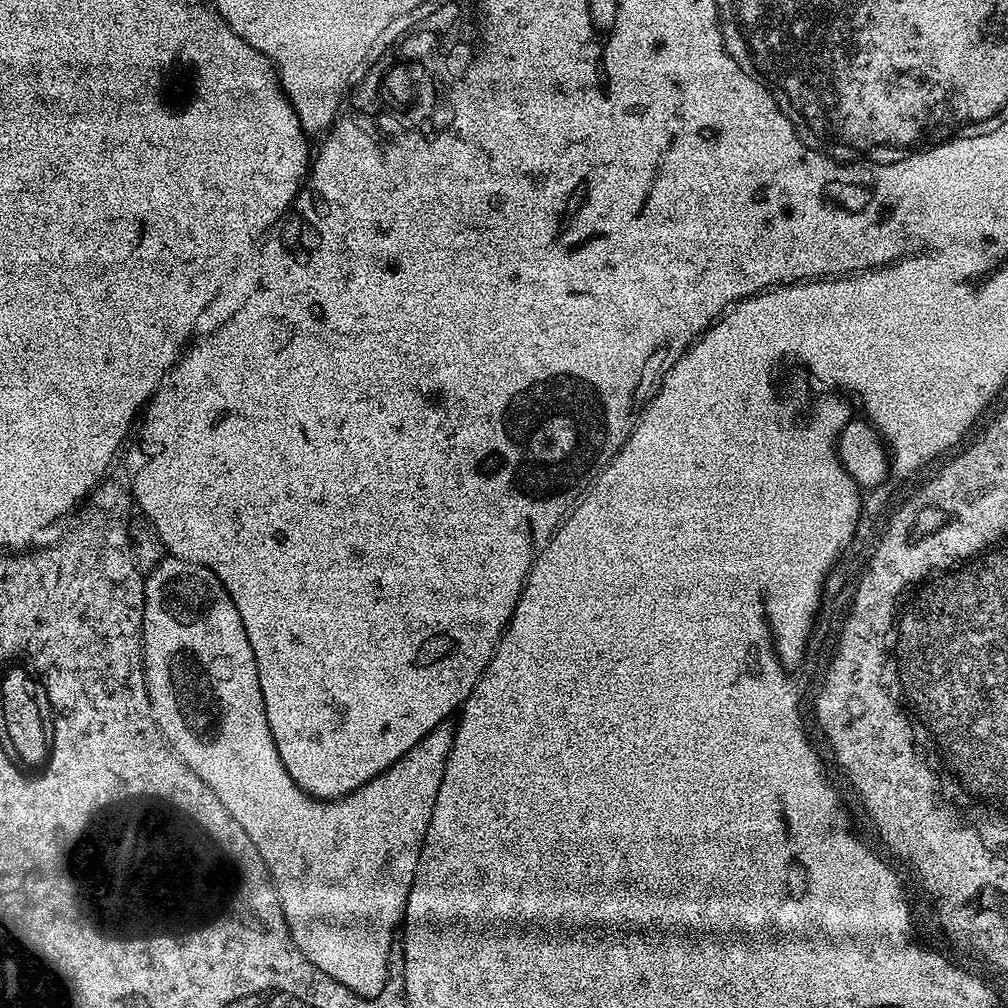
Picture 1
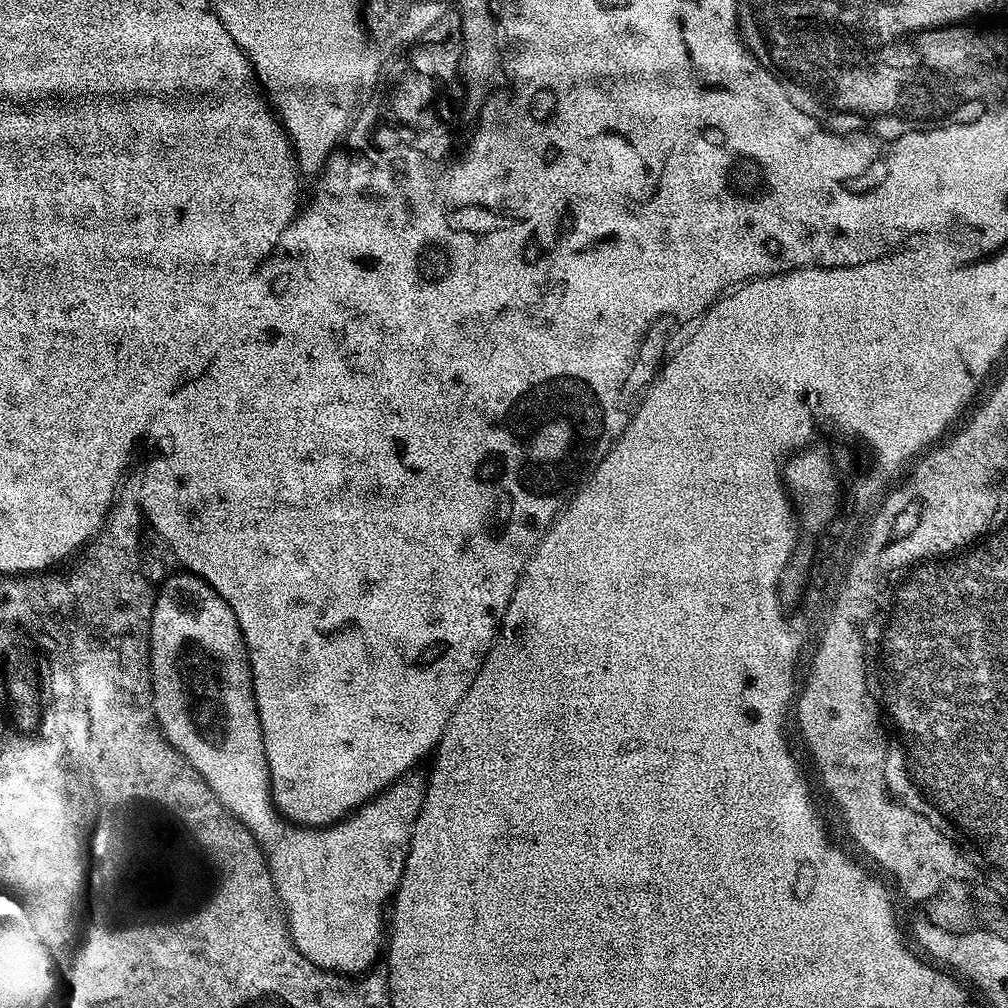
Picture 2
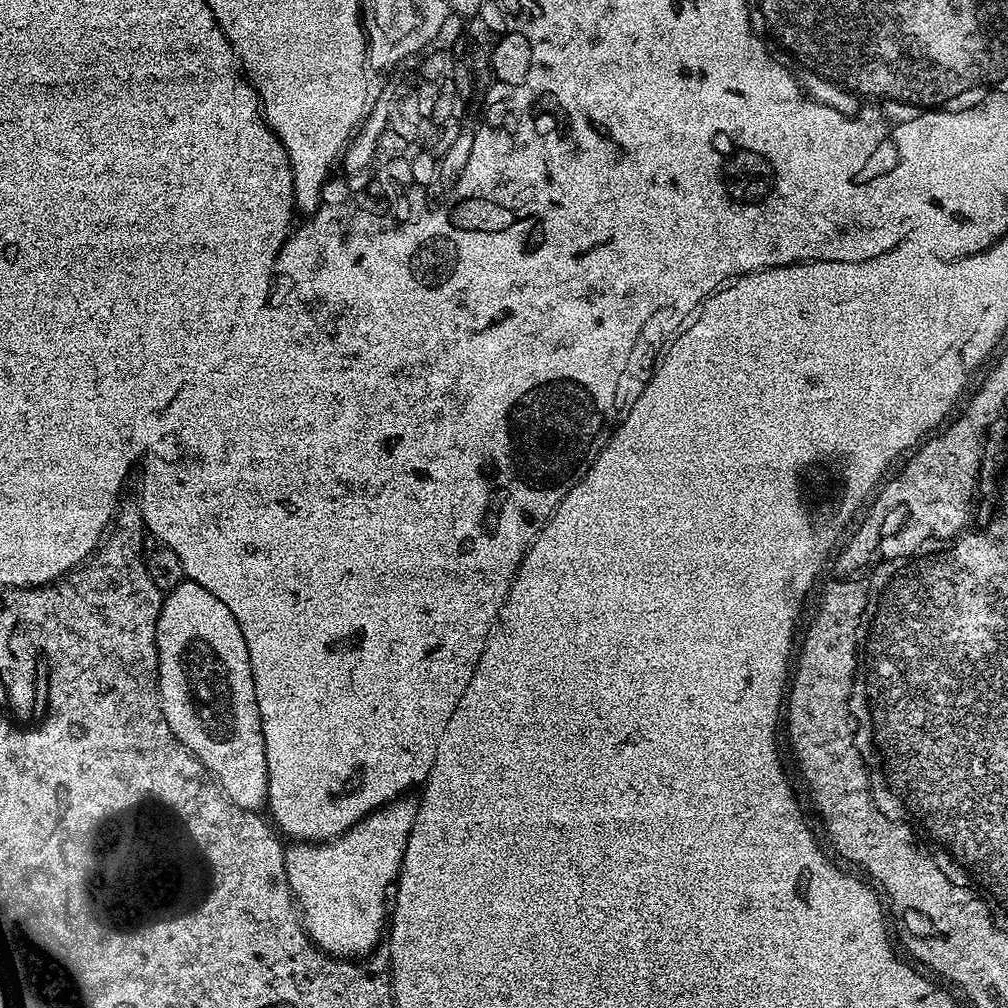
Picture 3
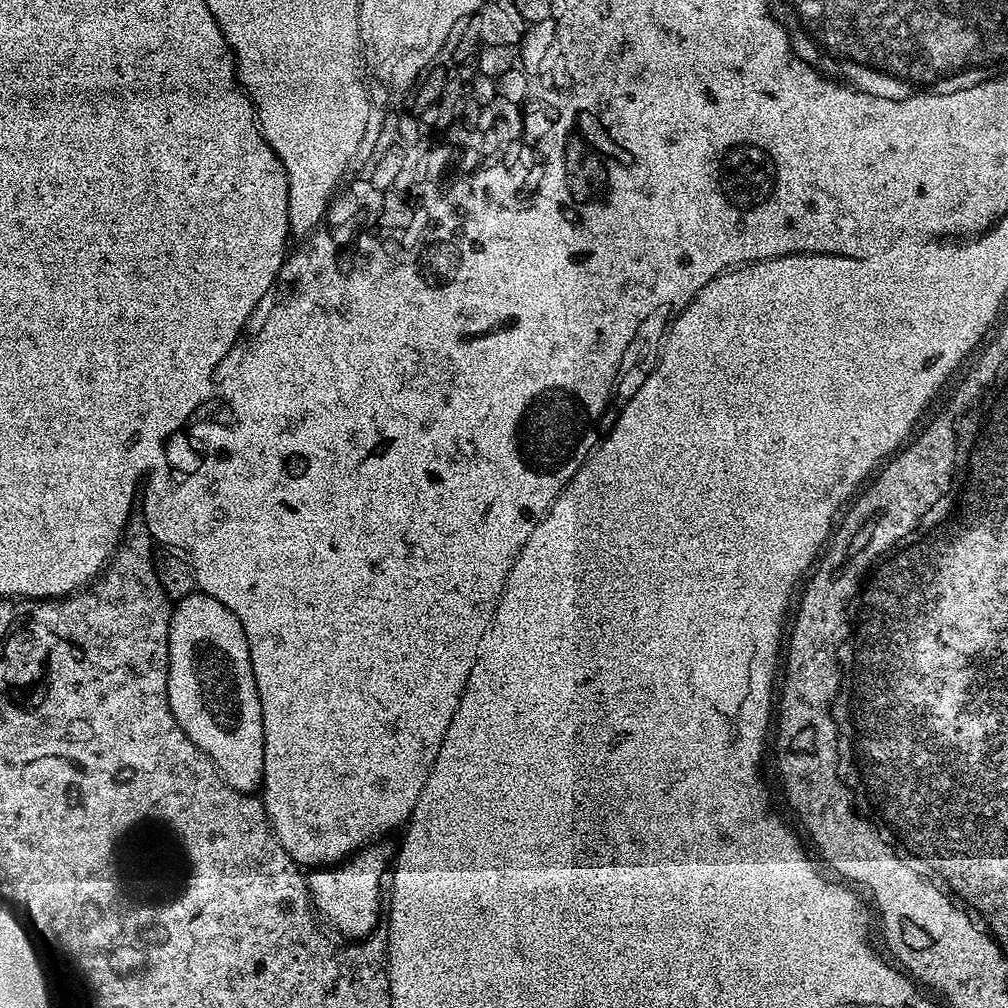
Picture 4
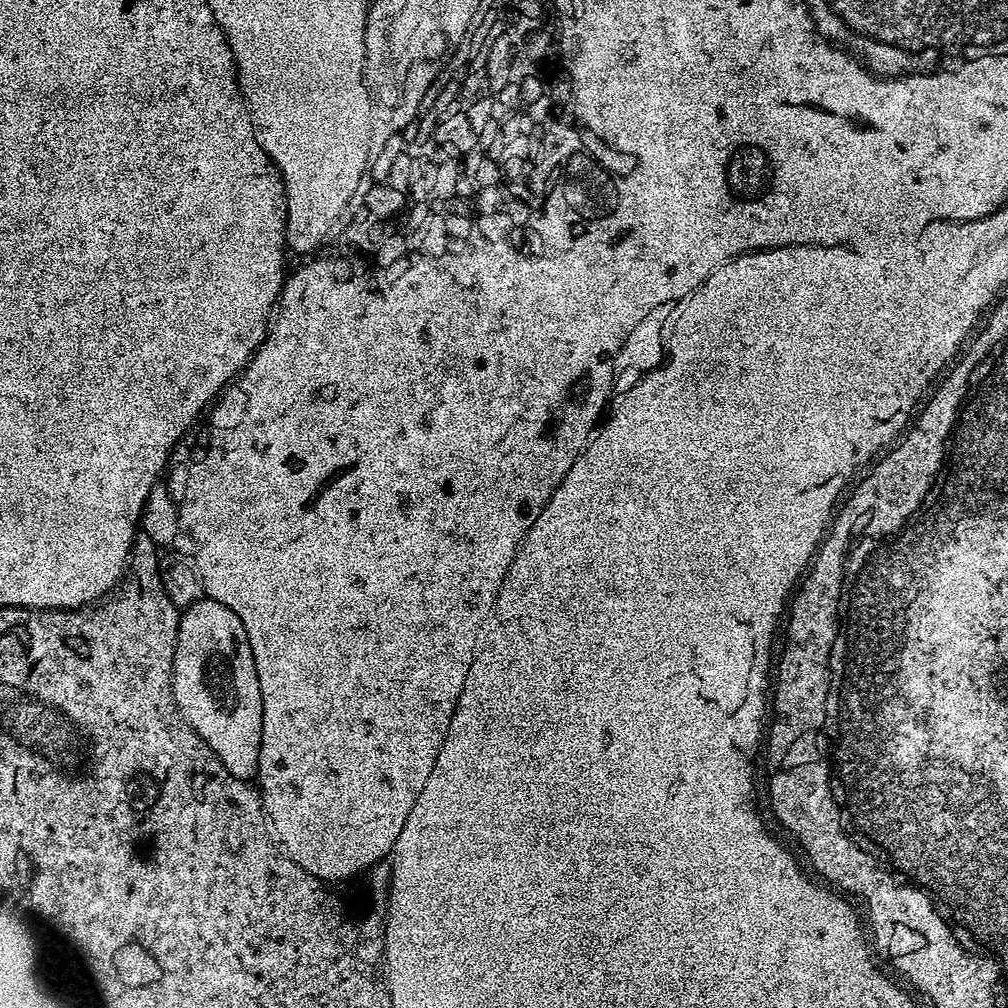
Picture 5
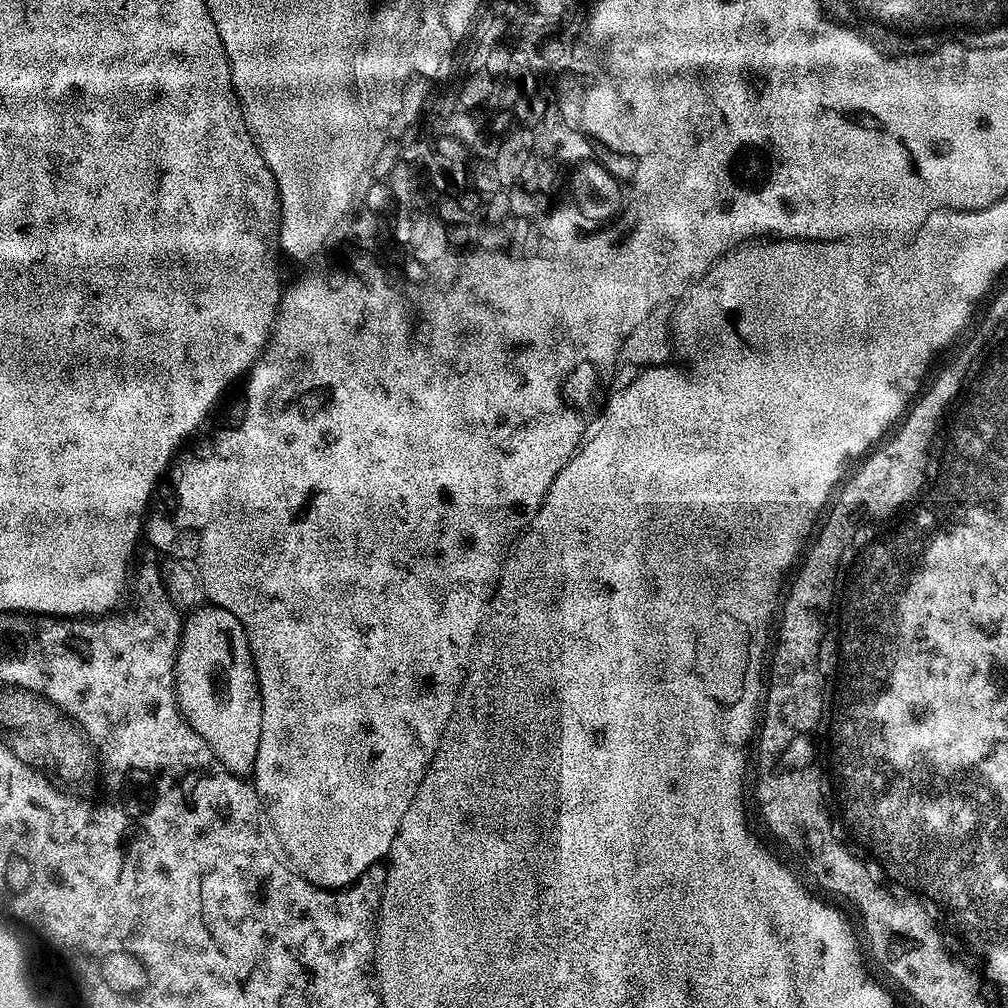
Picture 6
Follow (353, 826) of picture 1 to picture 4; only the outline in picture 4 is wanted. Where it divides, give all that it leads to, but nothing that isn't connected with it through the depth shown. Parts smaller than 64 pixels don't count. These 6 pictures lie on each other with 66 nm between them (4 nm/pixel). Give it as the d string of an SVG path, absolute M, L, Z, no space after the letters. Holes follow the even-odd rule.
M199 590L175 601L172 609L168 635L168 701L186 738L216 763L224 781L235 792L252 794L261 787L264 779L264 727L262 702L250 662L250 646L242 622L238 622L218 598L210 598ZM376 842L361 848L355 856L343 864L313 871L307 877L308 893L312 895L312 905L325 921L329 920L344 938L368 938L382 920L382 900L380 887L385 887L386 873L390 868L390 852Z

